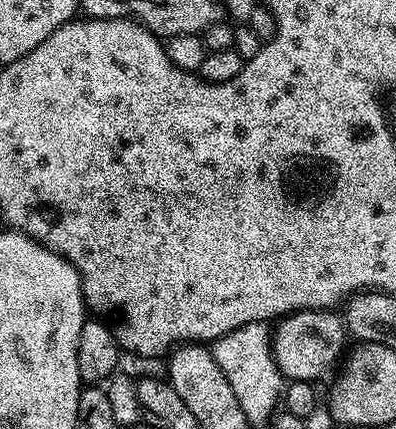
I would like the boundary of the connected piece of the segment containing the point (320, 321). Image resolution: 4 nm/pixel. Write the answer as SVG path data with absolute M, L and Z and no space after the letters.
M336 310L294 311L292 315L284 316L272 328L273 360L276 361L277 368L286 380L317 381L320 375L325 375L332 369L333 362L337 358L336 363L342 358L346 350L345 339L347 340L345 321Z

